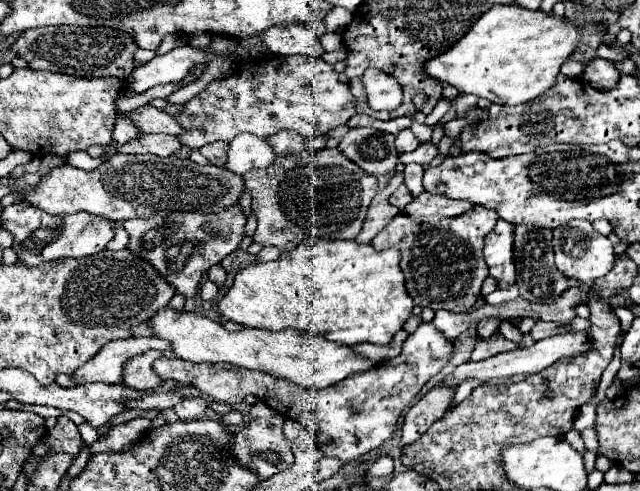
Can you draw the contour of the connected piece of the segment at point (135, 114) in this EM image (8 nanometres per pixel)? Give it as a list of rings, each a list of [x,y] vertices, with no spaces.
[[[144,105],[136,111],[126,113],[130,121],[138,127],[140,133],[166,133],[166,135],[178,135],[184,133],[184,129],[176,123],[176,119],[164,111],[158,111],[152,105]]]

